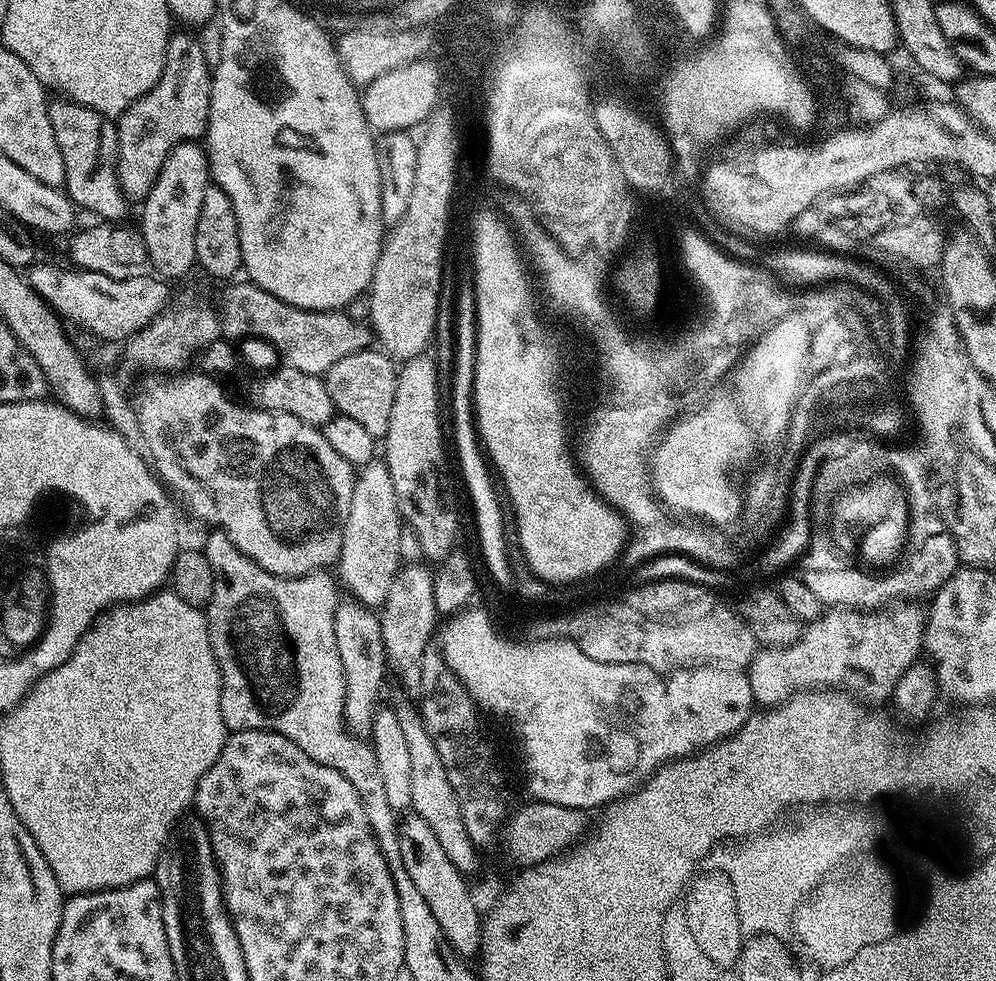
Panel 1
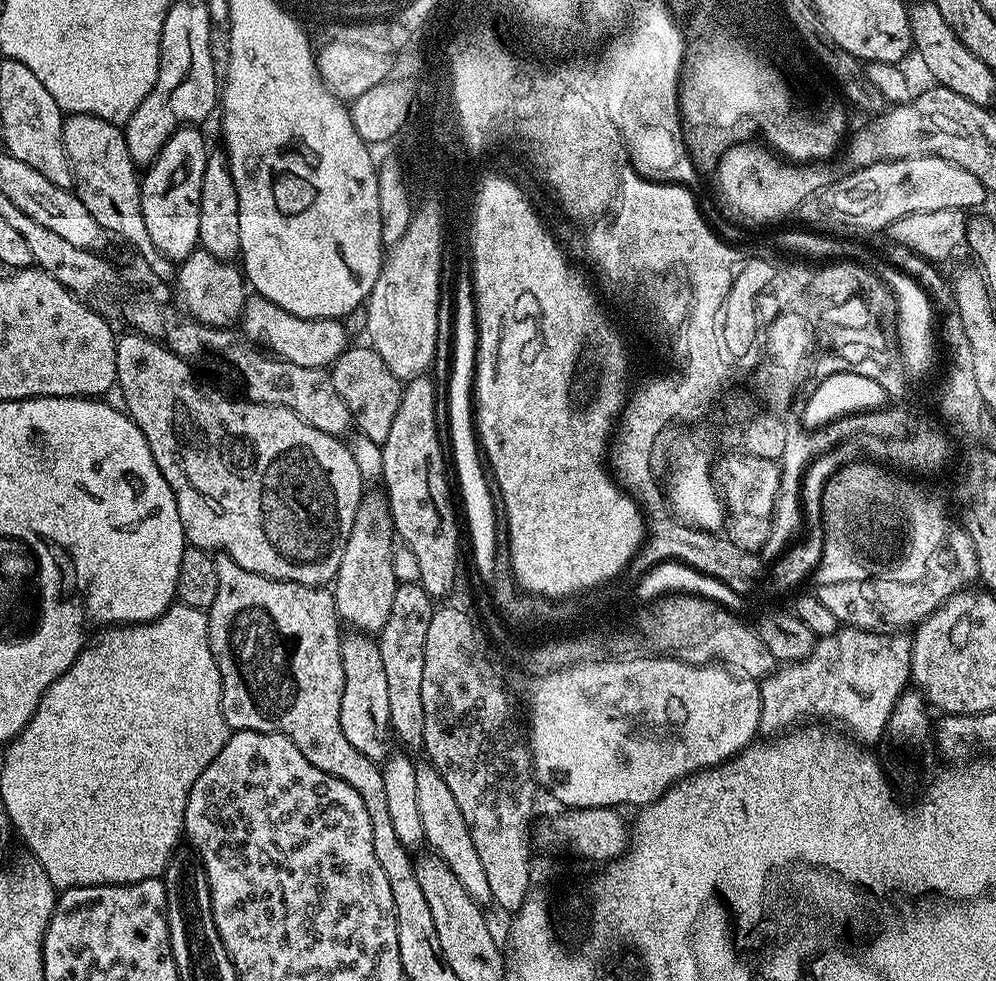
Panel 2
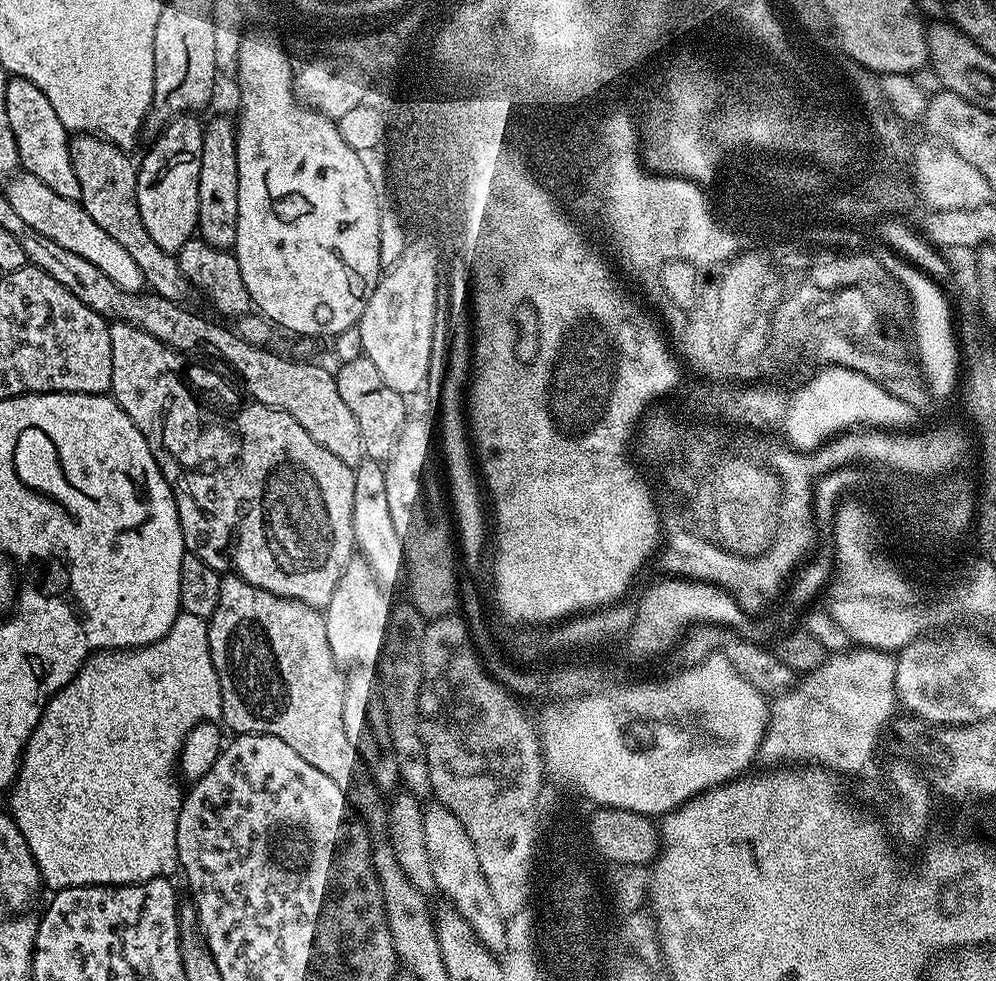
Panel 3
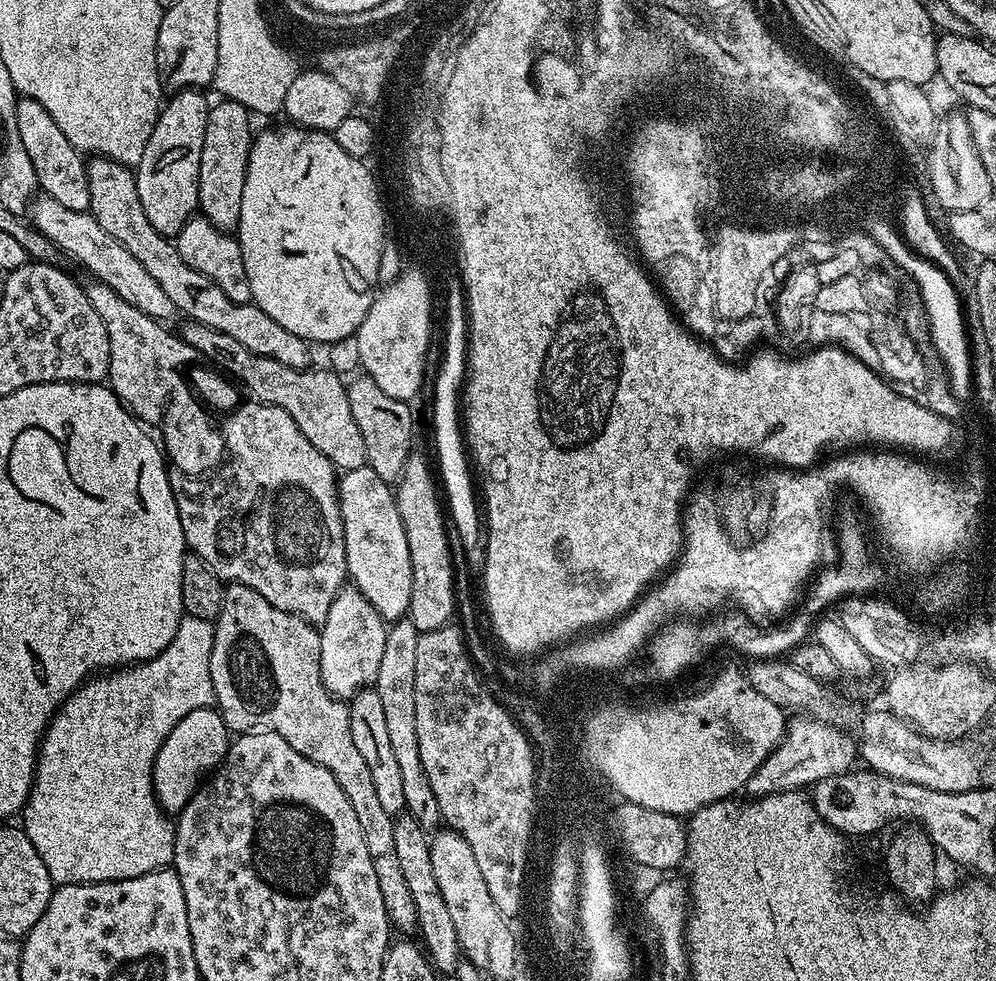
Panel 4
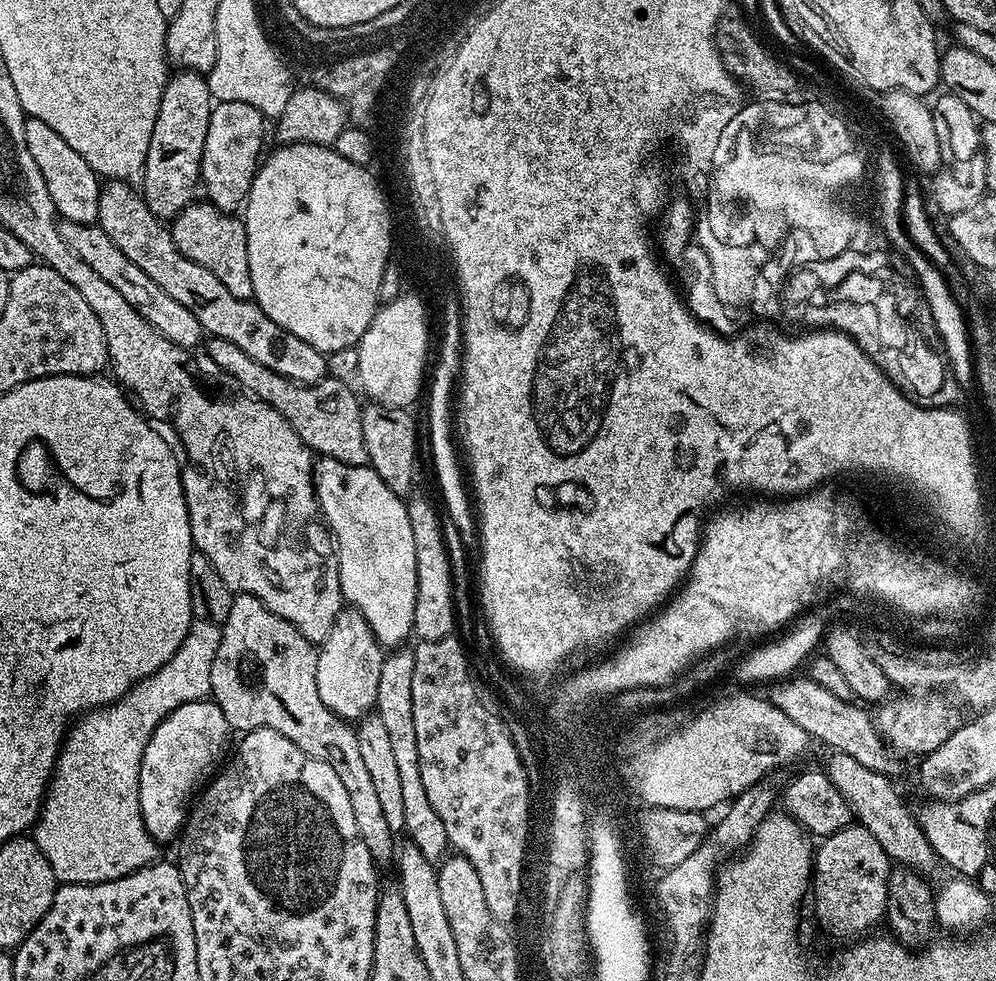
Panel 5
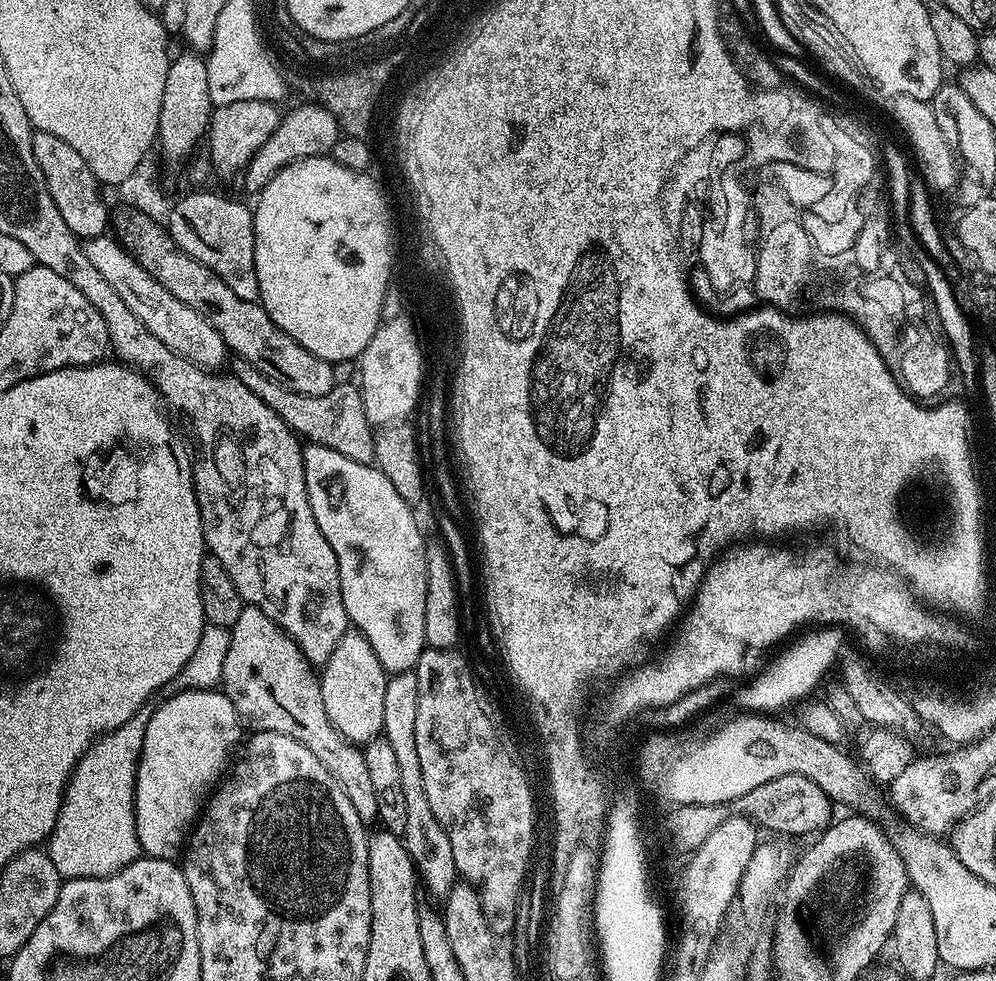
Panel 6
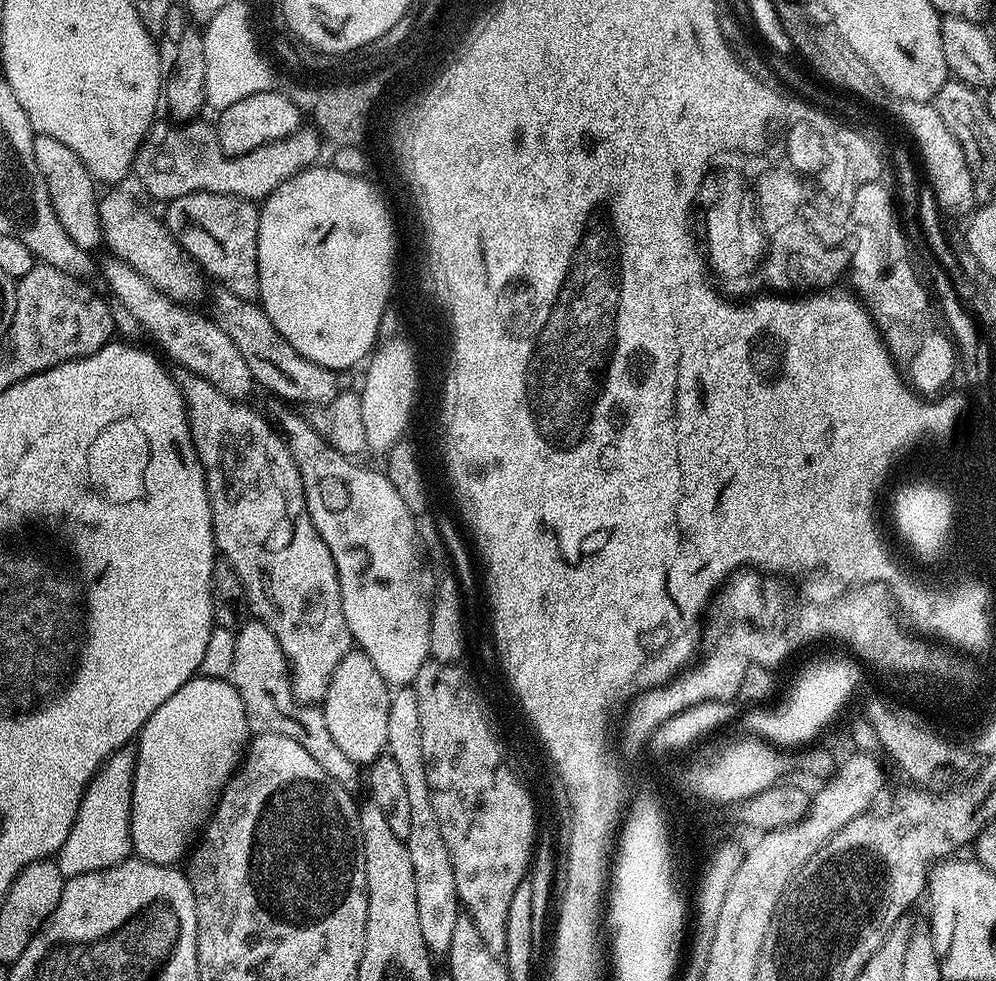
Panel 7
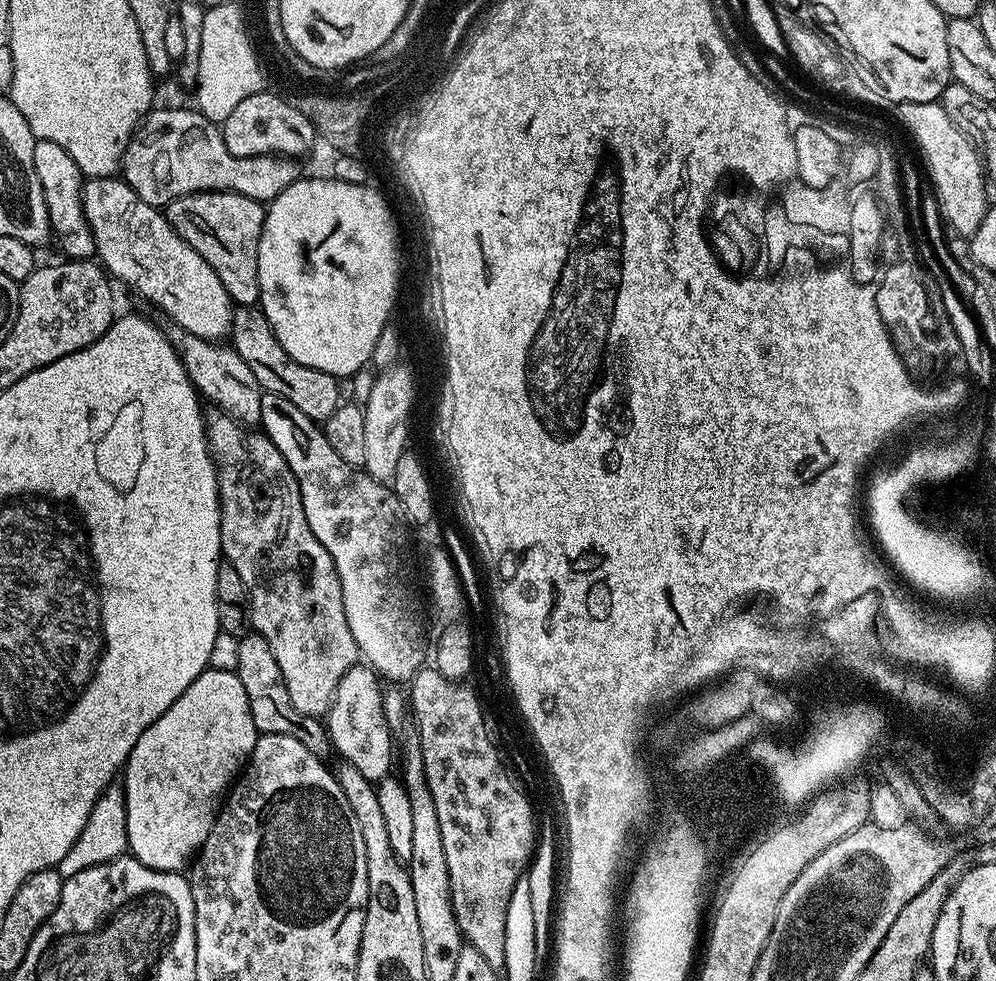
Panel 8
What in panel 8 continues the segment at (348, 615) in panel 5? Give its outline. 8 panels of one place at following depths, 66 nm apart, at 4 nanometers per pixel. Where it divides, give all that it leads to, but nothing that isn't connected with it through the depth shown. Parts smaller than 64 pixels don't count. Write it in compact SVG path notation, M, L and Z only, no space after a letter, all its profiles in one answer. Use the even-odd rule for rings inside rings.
M357 664L343 675L332 696L332 707L328 710L326 727L333 749L337 748L339 759L348 760L366 778L379 782L393 771L392 736L393 729L386 722L382 710L385 689L380 688L381 677L365 664Z

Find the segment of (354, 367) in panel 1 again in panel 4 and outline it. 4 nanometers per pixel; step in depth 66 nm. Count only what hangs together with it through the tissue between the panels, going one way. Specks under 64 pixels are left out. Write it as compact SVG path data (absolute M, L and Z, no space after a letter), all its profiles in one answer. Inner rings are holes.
M367 374L357 375L356 378L357 380L353 384L347 385L350 414L354 414L354 422L358 422L358 430L362 430L362 442L366 442L367 467L372 468L374 474L378 474L378 478L389 482L399 481L409 456L414 452L414 448L412 448L412 412L408 409L409 401L390 398L390 394L383 392L378 386L378 382L374 382Z

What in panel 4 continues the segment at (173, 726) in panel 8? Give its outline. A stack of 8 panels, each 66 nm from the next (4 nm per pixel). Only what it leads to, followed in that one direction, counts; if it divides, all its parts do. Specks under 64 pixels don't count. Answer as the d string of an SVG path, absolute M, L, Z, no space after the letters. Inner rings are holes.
M215 707L194 710L174 726L156 755L152 767L152 785L160 807L168 814L179 814L202 783L202 778L215 773L228 755L230 733L224 717Z

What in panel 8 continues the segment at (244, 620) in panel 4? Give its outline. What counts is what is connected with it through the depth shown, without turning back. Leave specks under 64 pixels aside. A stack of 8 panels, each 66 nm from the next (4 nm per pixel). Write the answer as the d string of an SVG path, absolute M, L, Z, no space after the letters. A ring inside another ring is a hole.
M249 634L239 637L239 642L238 666L234 671L242 686L246 686L246 694L250 698L250 714L254 714L257 733L286 734L290 738L298 738L306 750L323 757L324 751L330 748L328 729L317 717L303 716L294 710L294 702L290 702L290 694L286 694L282 670L278 670L278 662L274 662L274 654L270 654L266 638Z

